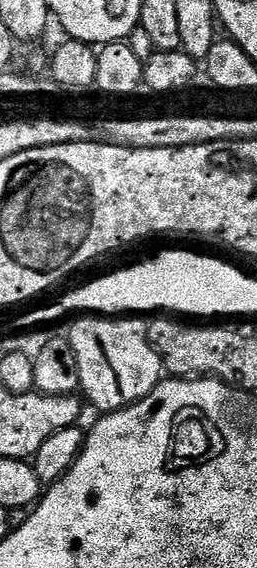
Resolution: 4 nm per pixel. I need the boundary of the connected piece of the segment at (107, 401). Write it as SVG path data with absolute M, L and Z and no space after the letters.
M89 314L84 318L77 318L68 325L67 337L71 350L75 354L75 362L78 363L80 391L85 392L84 399L98 408L98 413L108 414L117 412L120 408L130 408L137 404L163 379L163 365L161 356L153 349L153 343L149 341L149 329L146 321L141 318L98 318Z

